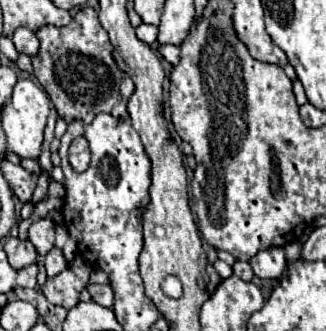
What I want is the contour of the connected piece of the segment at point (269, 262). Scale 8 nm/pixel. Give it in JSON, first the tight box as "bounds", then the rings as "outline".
{"bounds":[249,248,285,280],"outline":[[[267,248],[261,250],[259,254],[255,254],[249,260],[255,276],[259,278],[269,278],[269,280],[277,280],[285,268],[285,250],[283,248]]]}

